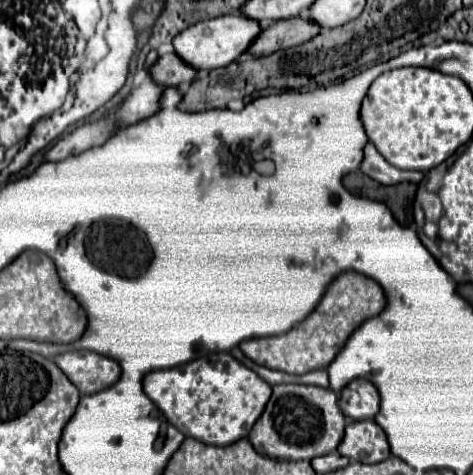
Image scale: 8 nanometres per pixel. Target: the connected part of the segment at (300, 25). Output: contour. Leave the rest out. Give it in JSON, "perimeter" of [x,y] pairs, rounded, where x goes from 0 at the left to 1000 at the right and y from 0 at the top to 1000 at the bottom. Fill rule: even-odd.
{"perimeter":[[[613,38],[613,42],[588,42],[575,51],[554,51],[554,63],[545,72],[545,84],[533,88],[529,114],[537,118],[567,118],[596,101],[630,97],[672,72],[672,55],[660,46],[647,46],[638,38]]]}

